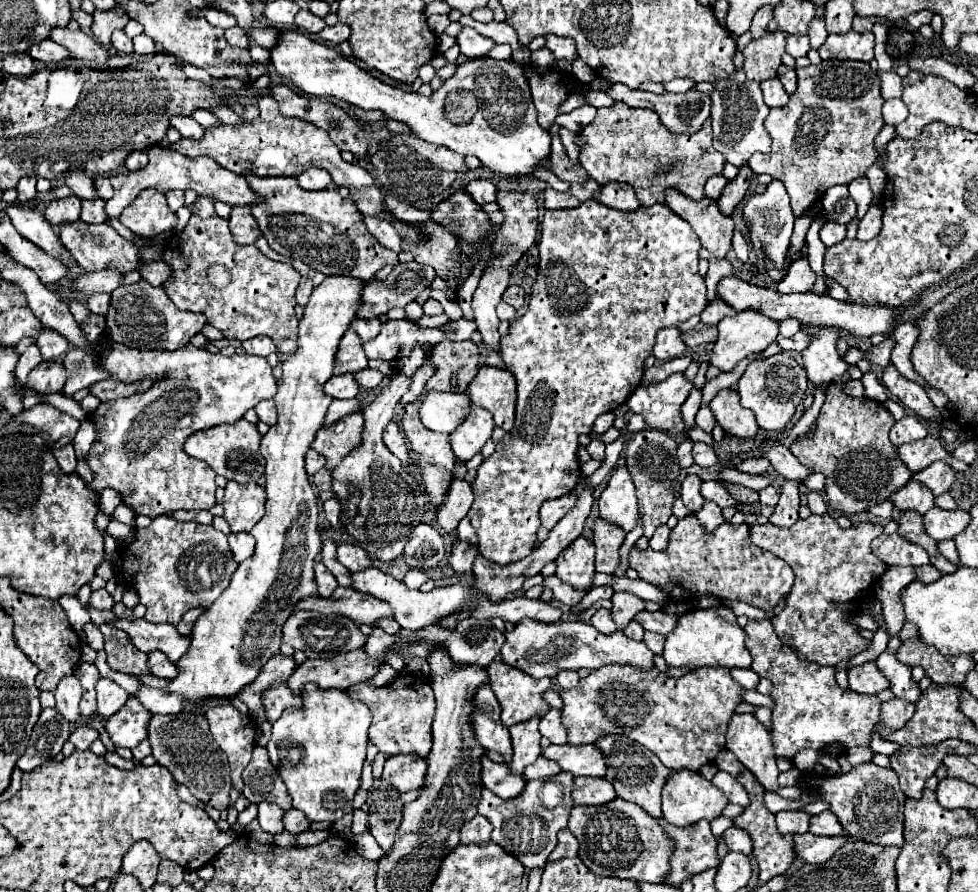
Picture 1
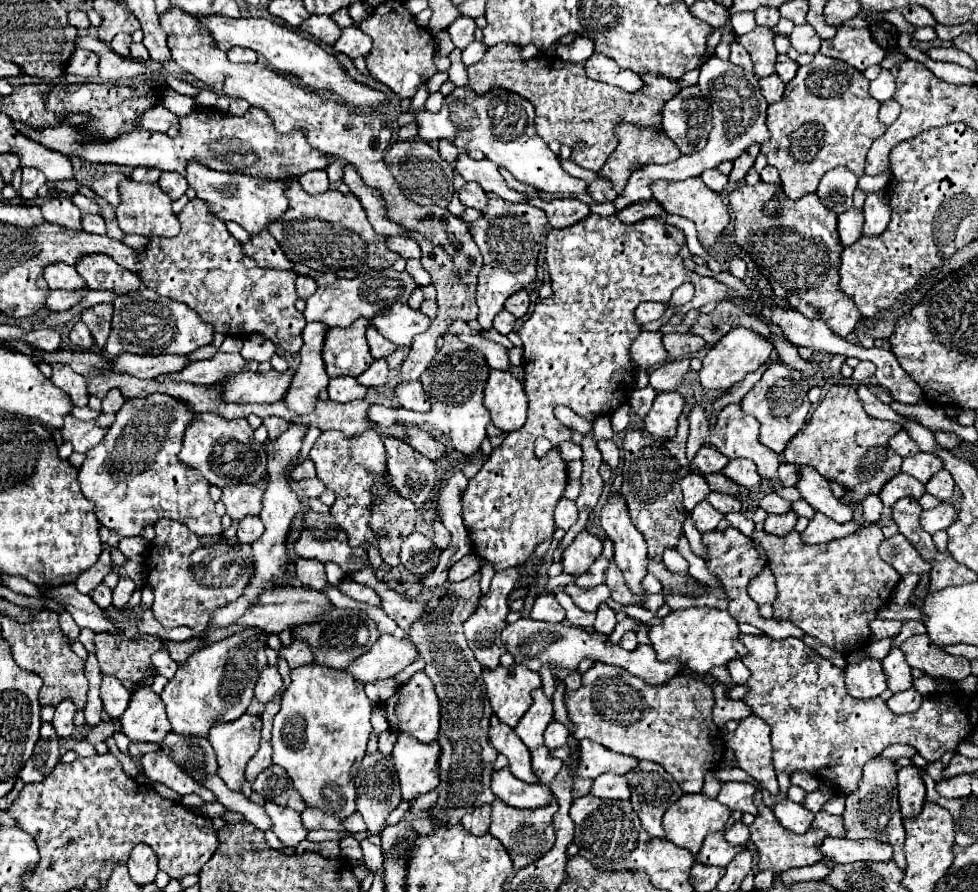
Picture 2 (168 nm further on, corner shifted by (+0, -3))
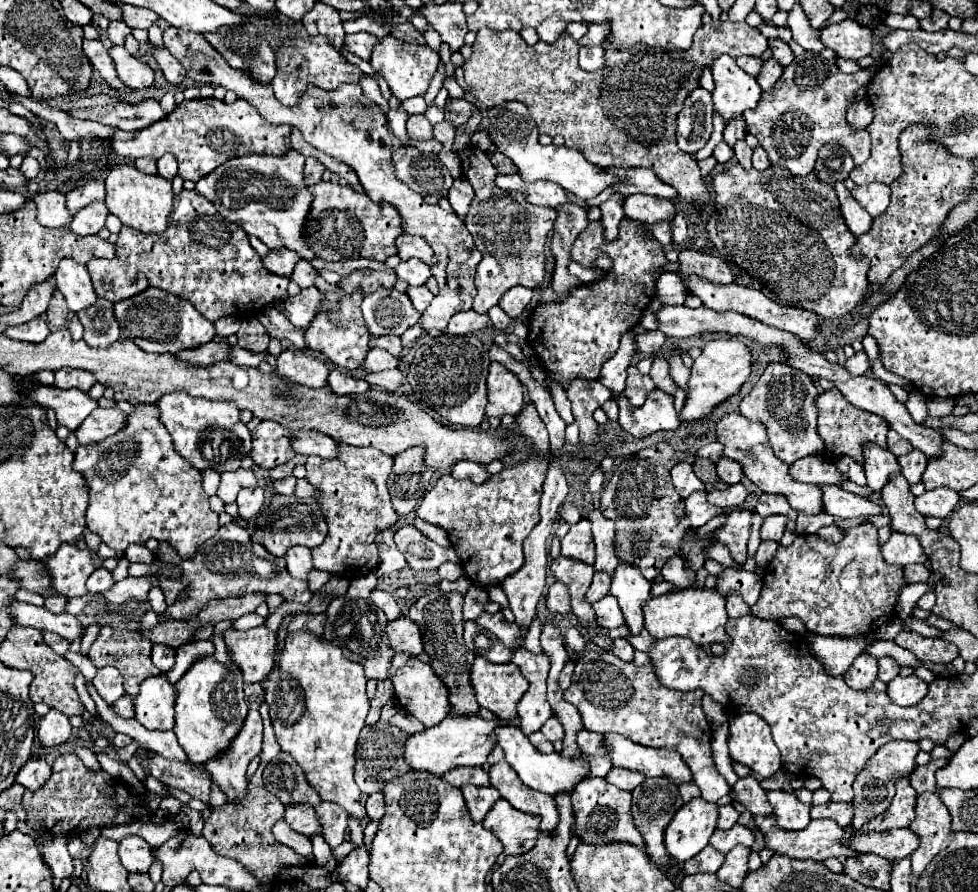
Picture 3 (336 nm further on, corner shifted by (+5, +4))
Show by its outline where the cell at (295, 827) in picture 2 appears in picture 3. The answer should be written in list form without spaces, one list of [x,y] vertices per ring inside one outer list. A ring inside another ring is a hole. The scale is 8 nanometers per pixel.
[[[289,805],[285,811],[285,821],[293,831],[303,833],[309,839],[315,835],[323,835],[323,827],[311,805]]]

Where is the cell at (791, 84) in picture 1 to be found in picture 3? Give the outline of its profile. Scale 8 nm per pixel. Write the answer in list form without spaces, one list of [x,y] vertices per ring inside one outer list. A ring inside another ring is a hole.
[[[769,39],[769,49],[773,51],[773,57],[783,65],[783,67],[787,67],[791,61],[793,61],[793,51],[789,49],[789,45],[785,43],[785,41],[781,41],[781,39]]]

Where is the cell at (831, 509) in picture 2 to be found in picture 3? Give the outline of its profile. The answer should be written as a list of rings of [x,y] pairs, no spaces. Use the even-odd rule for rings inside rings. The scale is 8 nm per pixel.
[[[835,485],[821,487],[823,499],[825,499],[825,513],[839,517],[839,519],[853,519],[853,517],[871,517],[881,515],[883,509],[873,503],[871,499],[859,497],[855,493],[849,493]]]

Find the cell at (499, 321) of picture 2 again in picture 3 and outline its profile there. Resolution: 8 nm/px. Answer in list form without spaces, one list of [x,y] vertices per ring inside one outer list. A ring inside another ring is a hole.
[[[495,305],[495,307],[489,309],[489,317],[491,317],[493,327],[495,327],[497,331],[505,331],[505,329],[509,329],[509,325],[511,325],[511,321],[513,321],[509,315],[505,315],[505,313],[501,311],[499,305]]]

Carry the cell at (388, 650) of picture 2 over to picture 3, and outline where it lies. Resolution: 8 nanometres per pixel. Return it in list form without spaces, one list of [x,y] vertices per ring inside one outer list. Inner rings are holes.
[[[401,617],[389,623],[389,645],[395,653],[405,651],[409,655],[421,655],[425,651],[421,629],[409,617]]]

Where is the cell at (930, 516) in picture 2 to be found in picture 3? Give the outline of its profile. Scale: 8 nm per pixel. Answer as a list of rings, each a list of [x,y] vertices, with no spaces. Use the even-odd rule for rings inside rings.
[[[937,487],[933,491],[925,491],[921,497],[915,499],[915,507],[923,515],[933,515],[933,517],[949,517],[959,503],[957,491],[949,487]]]

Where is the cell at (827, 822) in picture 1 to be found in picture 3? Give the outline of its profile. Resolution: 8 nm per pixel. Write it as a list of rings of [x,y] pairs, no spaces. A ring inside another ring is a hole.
[[[825,803],[825,805],[813,805],[811,807],[811,819],[821,819],[821,817],[827,817],[827,819],[833,819],[839,827],[849,827],[851,821],[853,821],[853,805],[851,803]]]

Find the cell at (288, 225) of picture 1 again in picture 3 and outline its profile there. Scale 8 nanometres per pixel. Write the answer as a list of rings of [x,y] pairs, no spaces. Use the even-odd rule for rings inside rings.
[[[319,181],[317,185],[311,185],[309,191],[313,193],[313,205],[307,219],[307,241],[313,245],[317,257],[325,261],[361,257],[385,261],[389,255],[397,253],[395,239],[403,233],[403,221],[393,205],[385,201],[371,201],[365,193],[331,181]]]

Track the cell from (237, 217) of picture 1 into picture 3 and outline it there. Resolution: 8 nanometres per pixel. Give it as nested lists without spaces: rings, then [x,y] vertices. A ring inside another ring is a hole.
[[[281,249],[281,253],[269,253],[265,259],[263,259],[263,265],[271,271],[271,273],[277,273],[281,277],[289,277],[293,273],[293,267],[295,263],[299,261],[299,257],[287,249]]]

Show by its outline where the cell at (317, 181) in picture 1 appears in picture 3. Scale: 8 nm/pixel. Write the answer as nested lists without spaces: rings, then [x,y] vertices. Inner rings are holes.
[[[307,159],[307,161],[305,161],[305,181],[307,181],[307,185],[319,183],[323,171],[325,171],[323,163],[319,163],[317,159]]]

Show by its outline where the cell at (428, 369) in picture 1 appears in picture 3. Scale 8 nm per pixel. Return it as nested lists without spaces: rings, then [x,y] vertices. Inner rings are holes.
[[[471,309],[465,313],[453,315],[453,319],[449,321],[449,327],[445,331],[455,333],[455,335],[463,335],[463,333],[471,333],[471,331],[483,331],[487,327],[491,327],[491,319],[487,315],[481,315]]]

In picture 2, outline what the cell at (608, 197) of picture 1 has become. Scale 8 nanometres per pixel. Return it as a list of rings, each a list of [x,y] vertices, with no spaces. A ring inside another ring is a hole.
[[[648,200],[648,202],[636,202],[630,204],[628,208],[622,208],[616,212],[616,216],[626,222],[626,224],[634,224],[642,218],[650,218],[650,216],[664,216],[662,206],[656,200]]]

